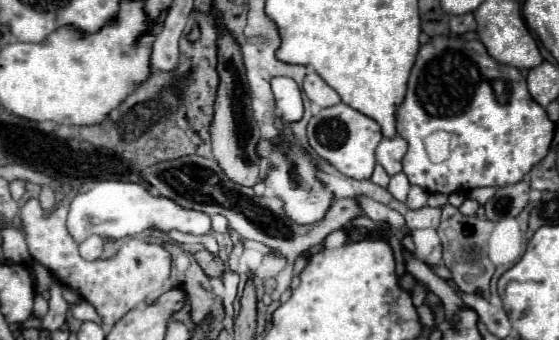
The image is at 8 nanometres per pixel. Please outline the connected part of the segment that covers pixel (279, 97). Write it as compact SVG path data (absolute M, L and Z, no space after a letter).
M274 77L272 91L274 91L274 99L276 99L276 111L284 125L302 119L302 113L304 113L302 95L300 95L300 87L292 79Z

